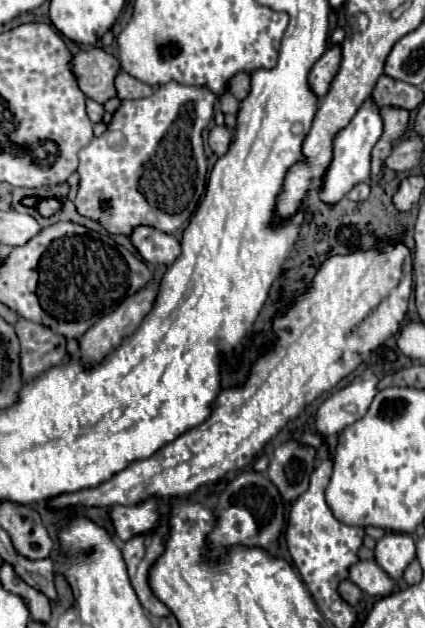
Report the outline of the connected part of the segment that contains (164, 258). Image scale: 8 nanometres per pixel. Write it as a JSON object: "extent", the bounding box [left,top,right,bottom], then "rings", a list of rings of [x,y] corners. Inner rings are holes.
{"extent":[131,227,181,265],"rings":[[[137,227],[131,239],[141,257],[153,265],[171,265],[181,251],[179,241],[173,235],[161,233],[153,227]]]}

